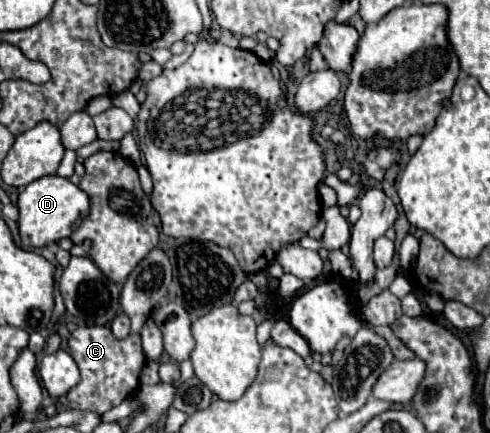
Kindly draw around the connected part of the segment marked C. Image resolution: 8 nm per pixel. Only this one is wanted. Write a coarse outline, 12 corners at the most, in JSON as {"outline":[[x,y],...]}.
{"outline":[[76,328],[72,410],[104,414],[136,396],[140,334]]}

